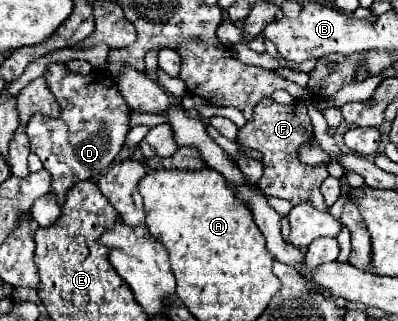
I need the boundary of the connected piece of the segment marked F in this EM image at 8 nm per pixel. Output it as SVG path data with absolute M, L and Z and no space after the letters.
M267 98L255 108L255 118L237 132L237 144L263 154L265 170L263 170L263 186L259 188L265 196L285 198L293 206L303 200L309 200L311 204L315 204L315 208L327 210L325 198L319 190L323 180L327 178L327 166L305 166L299 162L299 158L295 158L295 148L307 142L311 136L313 136L313 126L307 116L305 102L295 100L289 106L281 106L271 98Z

